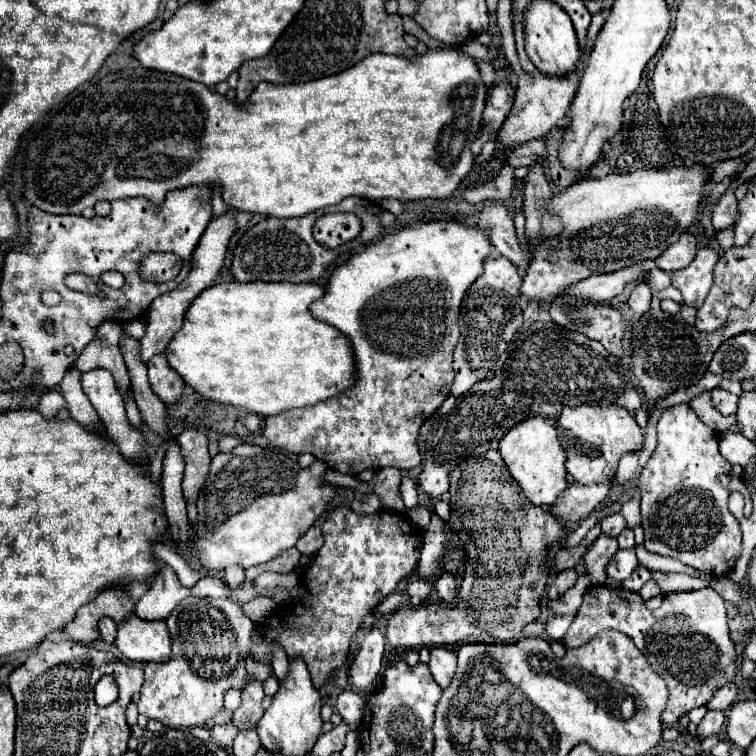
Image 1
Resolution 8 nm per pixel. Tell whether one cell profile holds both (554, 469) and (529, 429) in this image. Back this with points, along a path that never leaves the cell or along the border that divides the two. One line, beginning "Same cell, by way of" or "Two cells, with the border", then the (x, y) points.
Same cell, by way of (540, 448)

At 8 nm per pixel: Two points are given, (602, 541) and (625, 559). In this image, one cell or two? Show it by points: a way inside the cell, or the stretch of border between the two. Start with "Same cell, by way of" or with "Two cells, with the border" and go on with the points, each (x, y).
Two cells, with the border (607, 577), (605, 569), (607, 568), (608, 562), (610, 562), (610, 560), (616, 555), (616, 552), (619, 550), (619, 548)

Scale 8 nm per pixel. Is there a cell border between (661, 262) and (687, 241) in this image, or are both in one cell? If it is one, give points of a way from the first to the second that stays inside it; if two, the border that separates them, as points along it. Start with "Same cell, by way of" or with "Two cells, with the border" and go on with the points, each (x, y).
Same cell, by way of (675, 251)

